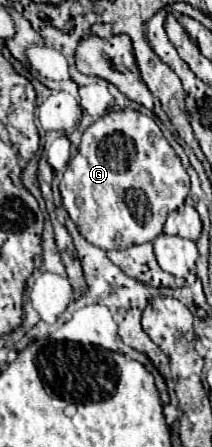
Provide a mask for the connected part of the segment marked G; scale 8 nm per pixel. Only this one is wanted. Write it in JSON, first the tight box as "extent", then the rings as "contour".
{"extent":[59,108,189,252],"contour":[[[127,108],[105,114],[85,130],[59,192],[63,208],[89,244],[105,252],[127,250],[161,234],[165,216],[181,208],[189,194],[189,176],[155,120]]]}

